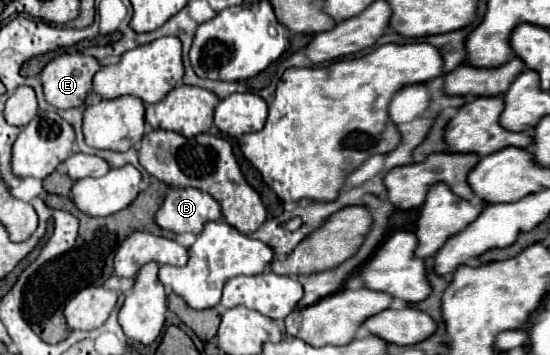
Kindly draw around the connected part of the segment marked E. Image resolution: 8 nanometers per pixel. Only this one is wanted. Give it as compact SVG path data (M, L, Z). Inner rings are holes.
M66 52L42 70L42 86L48 104L60 110L82 106L92 92L94 74L102 64L94 56L80 52Z

